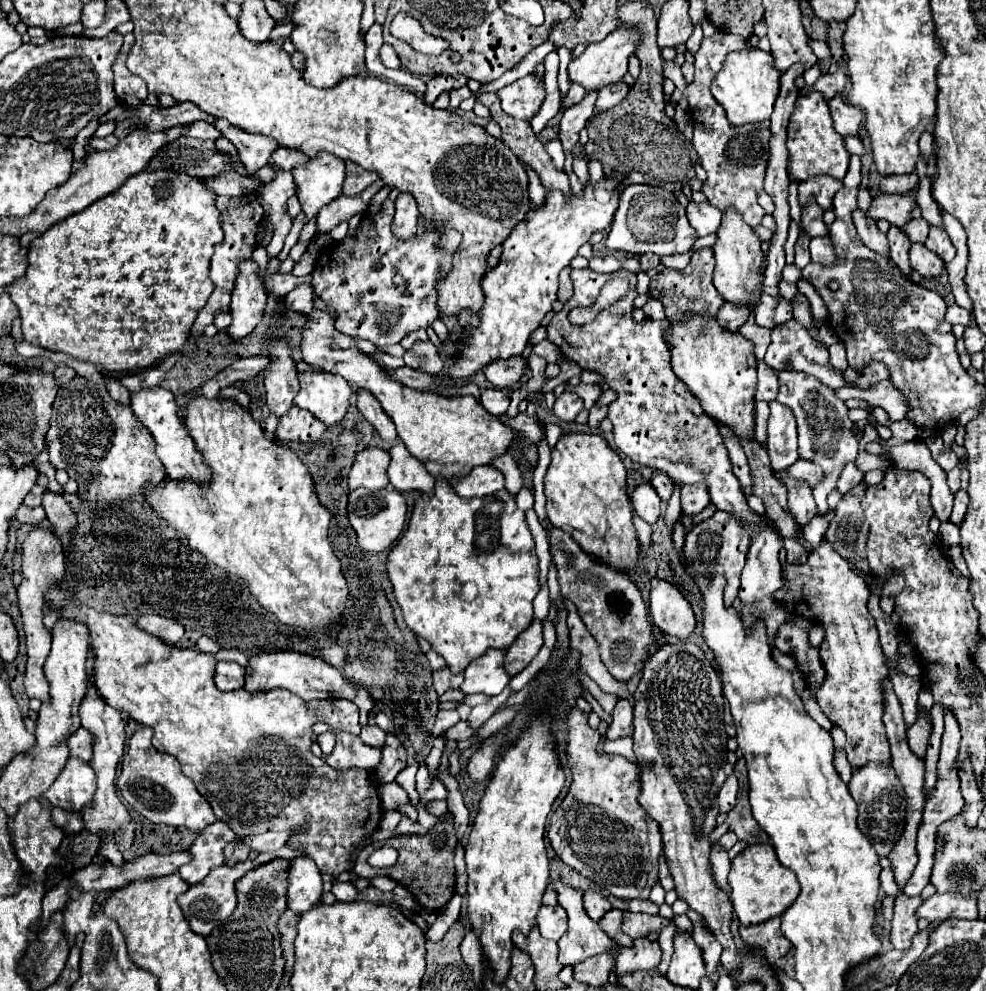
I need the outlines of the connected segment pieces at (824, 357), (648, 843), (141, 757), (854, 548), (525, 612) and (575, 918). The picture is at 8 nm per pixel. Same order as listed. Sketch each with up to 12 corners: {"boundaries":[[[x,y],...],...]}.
{"boundaries":[[[794,319],[772,331],[764,361],[776,371],[804,371],[832,389],[848,385]],[[578,707],[572,785],[550,817],[566,865],[648,899],[662,839],[636,801],[638,765],[600,755]],[[130,737],[120,795],[152,823],[202,833],[212,807],[180,763]],[[860,483],[840,499],[824,539],[850,565],[866,563]],[[438,481],[388,555],[452,675],[532,623],[538,557],[506,489]],[[562,879],[550,885],[568,913],[558,961],[576,965],[612,951],[600,925],[584,911],[582,891]]]}

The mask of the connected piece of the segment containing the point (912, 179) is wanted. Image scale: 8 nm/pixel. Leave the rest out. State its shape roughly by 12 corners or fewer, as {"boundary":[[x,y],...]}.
{"boundary":[[918,173],[890,175],[880,181],[882,193],[908,193],[918,185]]}

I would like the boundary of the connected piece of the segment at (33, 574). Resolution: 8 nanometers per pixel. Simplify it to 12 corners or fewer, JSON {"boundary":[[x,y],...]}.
{"boundary":[[40,525],[22,541],[18,605],[28,697],[48,699],[44,591],[66,571],[60,539]]}

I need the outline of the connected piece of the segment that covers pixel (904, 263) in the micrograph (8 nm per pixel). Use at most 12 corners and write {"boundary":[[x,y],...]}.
{"boundary":[[890,227],[890,259],[912,281],[908,261],[910,241],[898,227]]}

